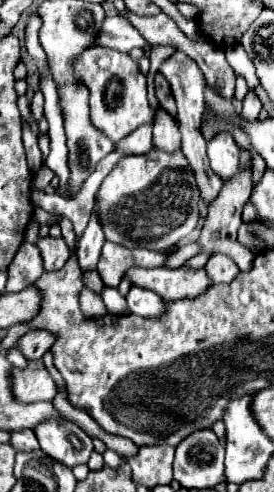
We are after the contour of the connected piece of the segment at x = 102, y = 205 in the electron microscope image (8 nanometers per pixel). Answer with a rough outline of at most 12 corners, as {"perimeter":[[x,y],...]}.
{"perimeter":[[182,152],[124,156],[94,212],[108,242],[166,250],[198,222]]}

